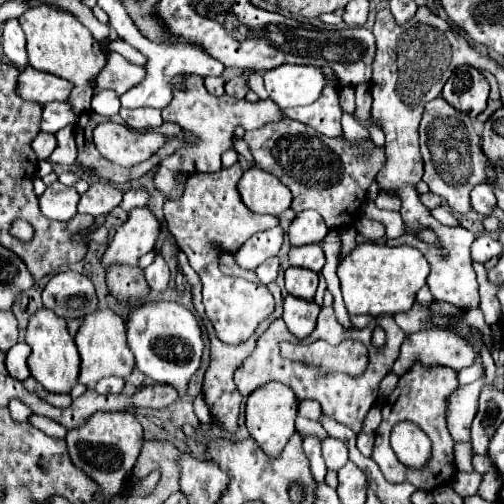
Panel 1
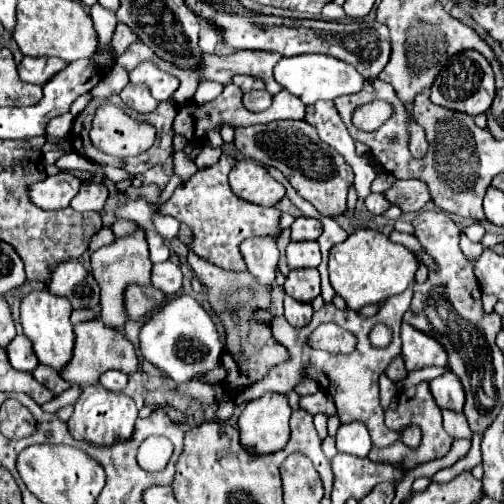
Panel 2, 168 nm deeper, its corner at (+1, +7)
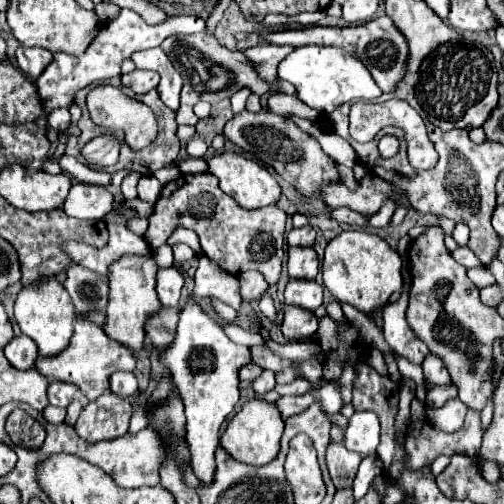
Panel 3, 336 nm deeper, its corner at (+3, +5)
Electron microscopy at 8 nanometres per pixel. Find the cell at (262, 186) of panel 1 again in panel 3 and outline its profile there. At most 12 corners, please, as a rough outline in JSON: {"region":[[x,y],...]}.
{"region":[[236,152],[206,158],[208,172],[242,208],[278,202],[280,184]]}

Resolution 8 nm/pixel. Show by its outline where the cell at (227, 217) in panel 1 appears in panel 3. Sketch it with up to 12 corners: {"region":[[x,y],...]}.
{"region":[[212,174],[166,184],[150,214],[156,250],[174,226],[224,272],[276,284],[286,212],[244,210]]}

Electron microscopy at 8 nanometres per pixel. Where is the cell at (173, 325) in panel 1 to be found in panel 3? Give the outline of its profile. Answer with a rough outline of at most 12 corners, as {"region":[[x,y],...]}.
{"region":[[198,304],[160,354],[186,406],[192,470],[210,486],[250,350]]}

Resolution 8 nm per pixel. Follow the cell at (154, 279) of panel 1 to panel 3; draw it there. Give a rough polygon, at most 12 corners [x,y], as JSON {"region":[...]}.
{"region":[[160,268],[156,292],[164,308],[180,304],[184,276],[178,268]]}

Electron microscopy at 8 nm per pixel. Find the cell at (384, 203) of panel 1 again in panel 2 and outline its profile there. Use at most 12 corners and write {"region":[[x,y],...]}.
{"region":[[370,194],[364,202],[372,214],[384,214],[392,206],[384,194]]}

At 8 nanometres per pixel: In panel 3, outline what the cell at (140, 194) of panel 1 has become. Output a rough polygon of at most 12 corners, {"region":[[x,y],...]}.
{"region":[[154,175],[142,176],[137,184],[140,199],[154,205],[162,185]]}

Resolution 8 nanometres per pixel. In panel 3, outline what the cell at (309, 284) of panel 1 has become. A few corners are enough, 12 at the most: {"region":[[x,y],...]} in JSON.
{"region":[[290,280],[284,300],[314,312],[324,288],[314,280]]}

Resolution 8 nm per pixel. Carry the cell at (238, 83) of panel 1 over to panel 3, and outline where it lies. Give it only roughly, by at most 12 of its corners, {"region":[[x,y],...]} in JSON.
{"region":[[208,32],[166,38],[162,50],[184,78],[178,124],[196,102],[242,88],[296,94],[258,78],[242,52]]}

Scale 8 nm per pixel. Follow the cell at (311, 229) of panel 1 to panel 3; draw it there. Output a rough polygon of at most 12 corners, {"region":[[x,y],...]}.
{"region":[[312,226],[292,228],[290,246],[314,246],[316,230]]}

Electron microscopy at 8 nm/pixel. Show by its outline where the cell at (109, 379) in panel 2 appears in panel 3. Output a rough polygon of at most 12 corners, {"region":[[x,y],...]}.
{"region":[[118,372],[110,378],[110,390],[122,398],[138,392],[132,372]]}

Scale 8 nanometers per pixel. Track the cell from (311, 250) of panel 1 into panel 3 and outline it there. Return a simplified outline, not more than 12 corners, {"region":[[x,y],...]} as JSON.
{"region":[[314,248],[288,250],[290,278],[314,280],[320,270]]}

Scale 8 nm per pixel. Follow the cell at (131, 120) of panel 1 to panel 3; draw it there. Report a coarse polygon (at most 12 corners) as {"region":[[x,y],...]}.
{"region":[[134,70],[122,74],[122,84],[136,94],[158,86],[158,72]]}

